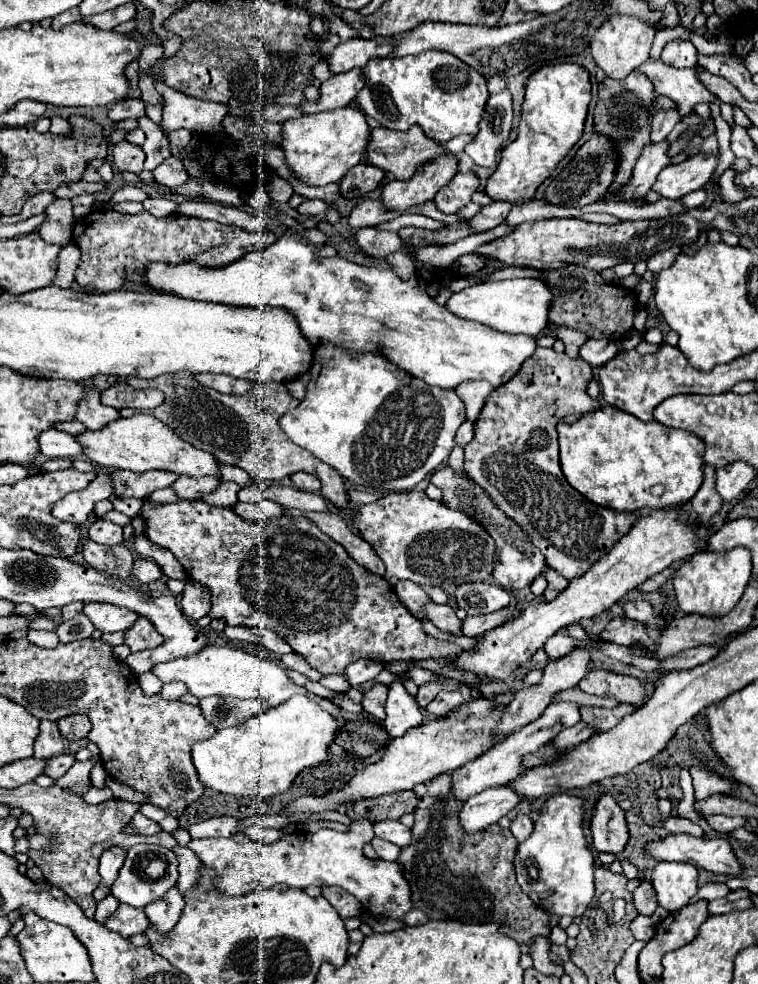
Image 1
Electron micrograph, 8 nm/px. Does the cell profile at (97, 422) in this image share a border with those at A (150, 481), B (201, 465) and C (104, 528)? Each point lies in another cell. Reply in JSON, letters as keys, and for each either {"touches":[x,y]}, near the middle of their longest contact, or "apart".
{"A":"apart","B":{"touches":[103,425]},"C":"apart"}

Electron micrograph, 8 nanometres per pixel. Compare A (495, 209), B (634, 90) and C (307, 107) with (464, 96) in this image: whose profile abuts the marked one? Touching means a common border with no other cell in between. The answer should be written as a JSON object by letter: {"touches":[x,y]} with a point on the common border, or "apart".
{"A":"apart","B":"apart","C":{"touches":[363,85]}}

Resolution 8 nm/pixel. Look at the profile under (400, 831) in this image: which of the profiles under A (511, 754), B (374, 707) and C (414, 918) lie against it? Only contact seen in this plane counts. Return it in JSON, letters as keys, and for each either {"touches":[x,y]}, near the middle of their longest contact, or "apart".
{"A":"apart","B":"apart","C":"apart"}

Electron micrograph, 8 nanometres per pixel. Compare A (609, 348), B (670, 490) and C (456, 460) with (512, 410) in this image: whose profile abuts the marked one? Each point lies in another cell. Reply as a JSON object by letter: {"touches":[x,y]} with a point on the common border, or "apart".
{"A":{"touches":[585,361]},"B":{"touches":[564,474]},"C":{"touches":[464,458]}}

